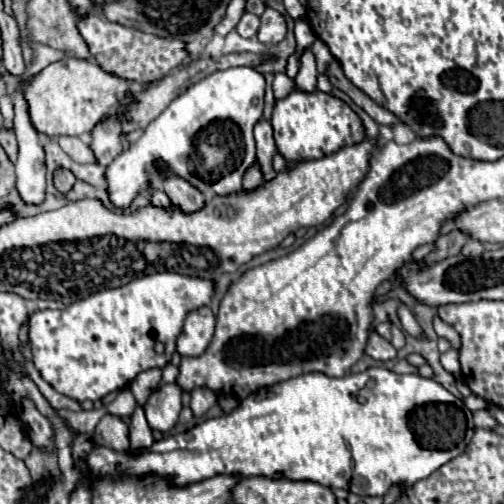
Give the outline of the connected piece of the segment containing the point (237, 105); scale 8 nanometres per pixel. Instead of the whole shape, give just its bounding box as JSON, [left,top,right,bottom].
[106,67,264,207]

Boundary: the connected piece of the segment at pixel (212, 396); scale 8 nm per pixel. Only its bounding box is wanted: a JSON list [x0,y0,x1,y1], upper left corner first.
[192,387,216,417]

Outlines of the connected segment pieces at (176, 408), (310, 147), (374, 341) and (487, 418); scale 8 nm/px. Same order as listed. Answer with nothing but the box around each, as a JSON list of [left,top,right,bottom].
[[144,383,182,433],[274,89,364,161],[364,331,396,361],[474,409,498,429]]

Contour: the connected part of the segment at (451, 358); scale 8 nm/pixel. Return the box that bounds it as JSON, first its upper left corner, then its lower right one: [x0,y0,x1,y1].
[440,349,460,375]

